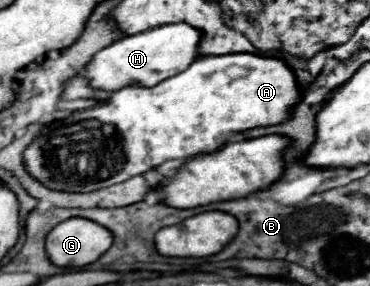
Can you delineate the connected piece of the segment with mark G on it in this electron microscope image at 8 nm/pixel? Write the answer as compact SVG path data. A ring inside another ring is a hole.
M71 217L47 235L47 255L57 267L83 269L89 263L95 263L113 243L113 235L103 225L97 225L91 219Z

